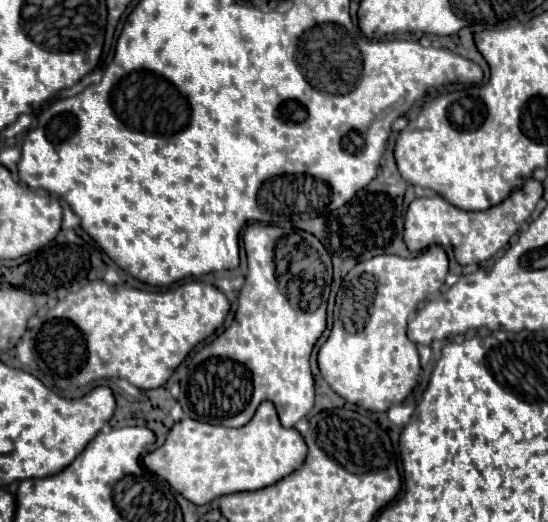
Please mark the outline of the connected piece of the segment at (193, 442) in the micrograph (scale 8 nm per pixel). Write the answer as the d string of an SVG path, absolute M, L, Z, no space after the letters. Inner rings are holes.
M261 402L251 422L241 428L213 426L191 418L177 422L167 442L155 452L149 452L143 464L165 478L189 502L205 506L219 496L255 492L267 488L267 484L275 484L275 480L283 480L283 476L289 476L303 464L303 456L307 456L303 436L295 428L283 428L275 406L271 402Z

